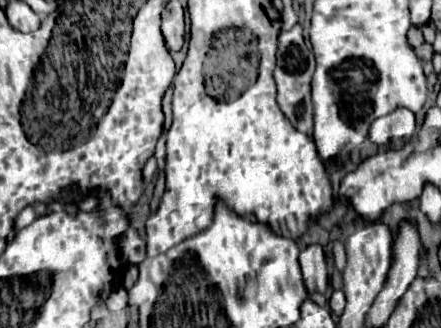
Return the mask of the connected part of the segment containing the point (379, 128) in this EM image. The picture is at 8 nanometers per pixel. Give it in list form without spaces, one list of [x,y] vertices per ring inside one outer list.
[[[397,108],[395,112],[377,118],[371,124],[369,130],[369,140],[375,144],[387,144],[389,140],[399,140],[407,138],[415,132],[415,116],[407,108]]]

